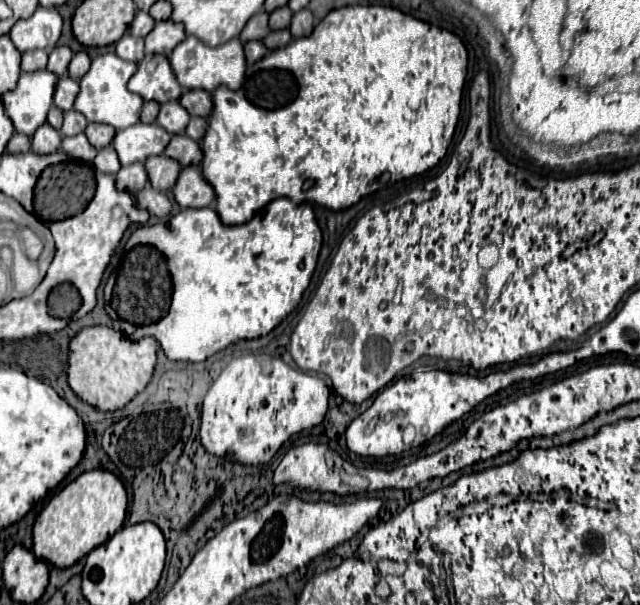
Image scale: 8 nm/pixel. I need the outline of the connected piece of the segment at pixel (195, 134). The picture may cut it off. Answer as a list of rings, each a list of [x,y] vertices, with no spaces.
[[[192,117],[186,127],[186,135],[190,135],[190,139],[194,139],[194,141],[200,141],[204,137],[204,133],[206,133],[206,119]]]

